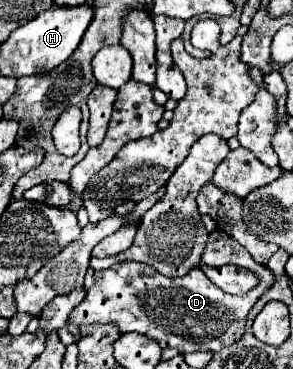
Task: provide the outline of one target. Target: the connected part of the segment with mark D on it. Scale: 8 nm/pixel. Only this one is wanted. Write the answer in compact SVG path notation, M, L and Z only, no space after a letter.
M213 231L209 235L205 253L209 267L221 265L239 265L251 269L259 275L261 285L251 289L245 295L229 295L221 291L217 285L209 281L209 277L201 269L193 269L191 273L167 279L155 269L143 263L115 263L109 269L95 271L95 281L87 291L87 297L77 305L69 323L85 325L85 323L113 323L119 325L123 333L143 333L149 339L159 341L161 347L177 347L181 353L185 351L219 351L227 345L239 341L245 333L247 313L255 305L255 301L273 287L275 275L267 265L253 261L243 245L239 245L231 235L223 231Z

